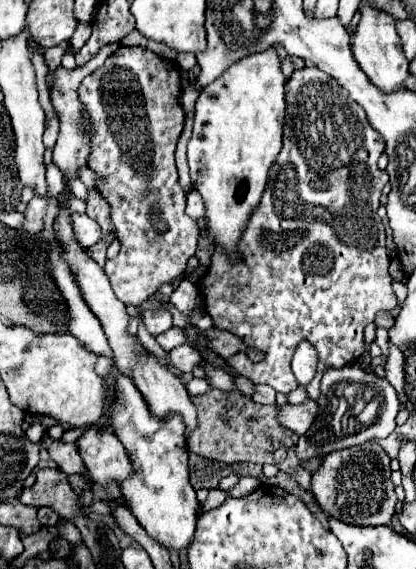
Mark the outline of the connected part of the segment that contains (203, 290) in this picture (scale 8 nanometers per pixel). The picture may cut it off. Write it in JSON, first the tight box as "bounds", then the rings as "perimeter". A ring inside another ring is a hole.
{"bounds":[197,66,397,400],"perimeter":[[[305,66],[301,70],[295,70],[291,74],[291,78],[287,80],[285,84],[285,102],[287,102],[287,110],[285,110],[285,128],[283,128],[283,148],[279,152],[279,156],[275,158],[271,170],[269,170],[269,182],[265,186],[265,192],[259,200],[259,206],[253,210],[253,214],[249,216],[249,222],[241,234],[241,240],[239,240],[239,246],[237,246],[237,252],[239,252],[239,262],[233,262],[227,252],[221,252],[219,248],[215,248],[215,254],[211,258],[211,266],[209,270],[201,276],[201,280],[197,282],[197,288],[199,288],[199,294],[203,294],[203,306],[205,306],[205,312],[211,316],[213,320],[213,328],[219,328],[219,330],[227,330],[235,336],[239,336],[243,340],[243,344],[247,346],[253,346],[253,348],[259,348],[263,352],[267,352],[267,358],[263,362],[251,362],[247,358],[247,354],[243,352],[237,352],[233,354],[231,358],[227,358],[227,364],[237,370],[241,376],[249,378],[253,384],[267,384],[271,386],[275,392],[281,392],[281,394],[289,394],[291,390],[295,390],[299,386],[295,374],[291,372],[291,358],[293,358],[293,352],[295,348],[299,346],[299,342],[307,340],[311,342],[315,348],[317,348],[317,376],[311,380],[311,384],[305,386],[307,390],[307,396],[311,400],[317,400],[319,398],[319,380],[323,376],[323,368],[327,368],[327,364],[335,366],[335,368],[343,368],[345,364],[353,362],[355,358],[359,358],[365,350],[365,342],[363,342],[363,330],[367,324],[371,324],[375,320],[375,314],[385,310],[393,310],[397,306],[397,298],[393,294],[393,288],[391,288],[391,276],[389,276],[389,256],[387,256],[387,250],[385,250],[385,228],[381,224],[381,218],[377,214],[379,206],[381,206],[381,190],[383,186],[389,182],[389,176],[387,172],[379,172],[377,168],[377,160],[379,156],[383,154],[383,148],[385,148],[385,140],[379,136],[379,132],[375,132],[363,112],[363,108],[351,100],[349,92],[333,78],[333,76],[327,76],[323,70],[315,68],[315,66]],[[351,204],[359,204],[361,206],[361,212],[359,208],[355,208],[355,212],[347,214],[347,208]]]}

